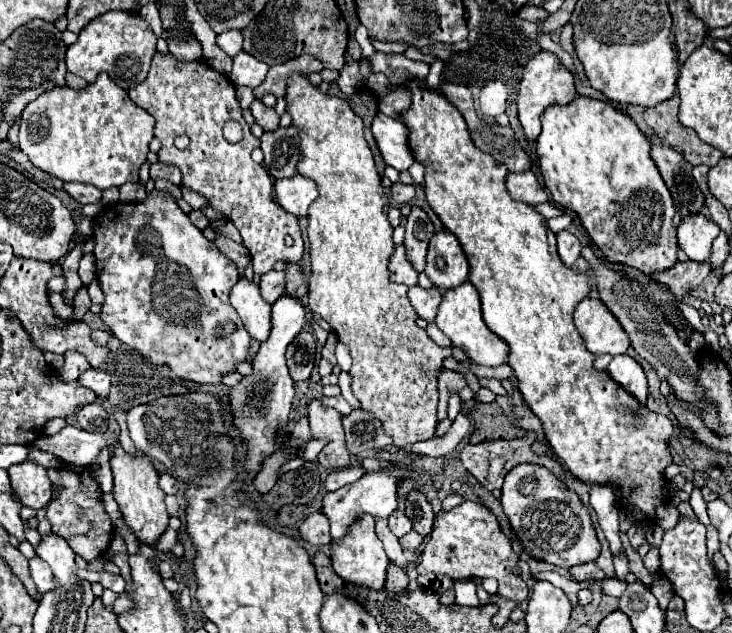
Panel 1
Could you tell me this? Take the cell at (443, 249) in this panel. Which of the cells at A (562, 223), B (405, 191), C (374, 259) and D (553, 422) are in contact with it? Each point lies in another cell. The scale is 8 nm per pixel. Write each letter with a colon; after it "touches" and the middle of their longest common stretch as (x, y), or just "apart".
A: apart
B: apart
C: apart
D: touches (463, 250)

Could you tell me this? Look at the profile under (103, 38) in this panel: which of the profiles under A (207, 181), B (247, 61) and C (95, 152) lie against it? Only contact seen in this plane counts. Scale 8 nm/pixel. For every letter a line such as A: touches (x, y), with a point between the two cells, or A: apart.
A: touches (147, 72)
B: apart
C: touches (111, 79)

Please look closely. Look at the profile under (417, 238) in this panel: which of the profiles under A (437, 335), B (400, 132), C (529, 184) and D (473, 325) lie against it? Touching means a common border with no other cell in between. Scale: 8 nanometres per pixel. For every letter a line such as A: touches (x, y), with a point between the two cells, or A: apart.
A: apart
B: apart
C: apart
D: apart

